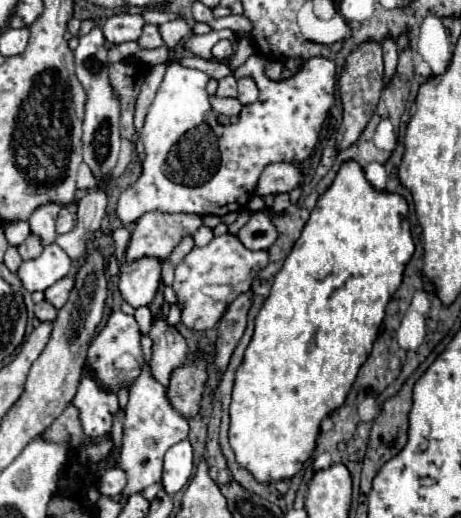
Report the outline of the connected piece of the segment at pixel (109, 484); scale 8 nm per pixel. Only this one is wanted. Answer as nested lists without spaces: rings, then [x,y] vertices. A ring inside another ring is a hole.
[[[114,467],[114,469],[108,469],[108,471],[100,477],[98,489],[100,489],[102,495],[116,497],[116,495],[122,493],[122,485],[126,485],[126,475],[122,473],[122,469]]]

